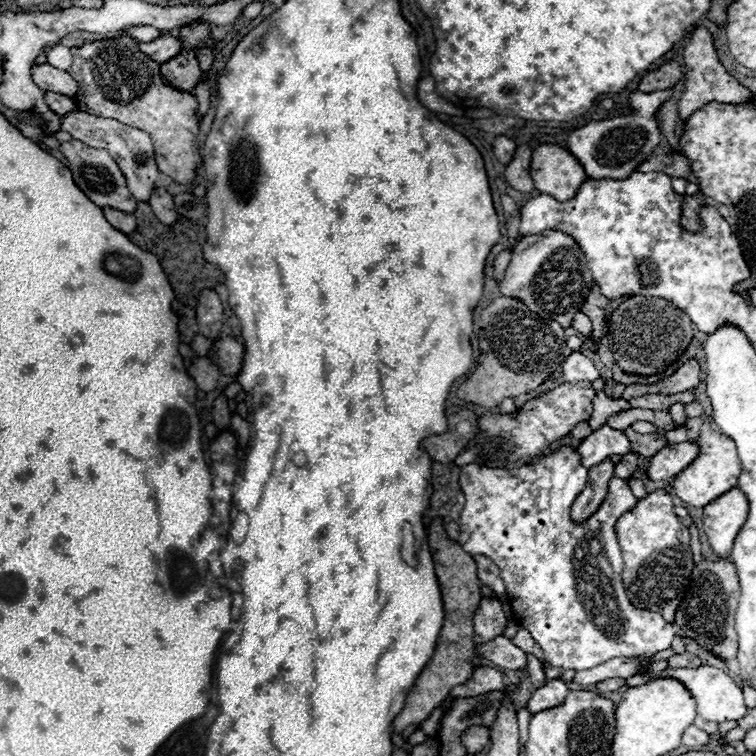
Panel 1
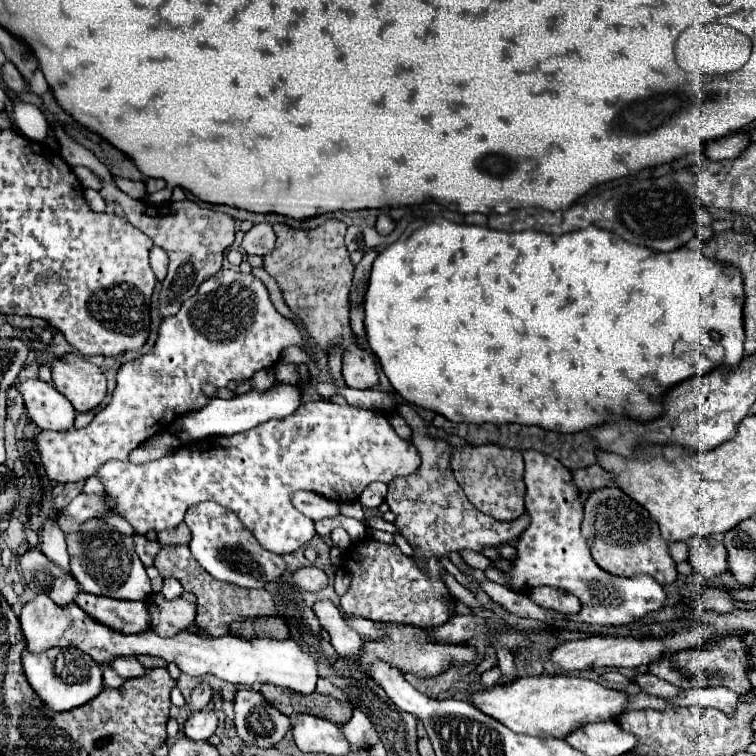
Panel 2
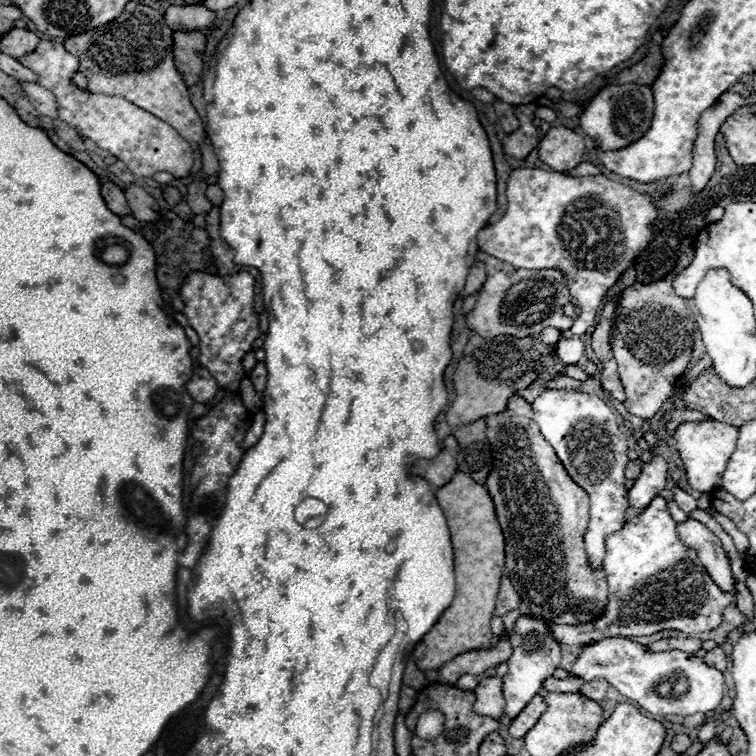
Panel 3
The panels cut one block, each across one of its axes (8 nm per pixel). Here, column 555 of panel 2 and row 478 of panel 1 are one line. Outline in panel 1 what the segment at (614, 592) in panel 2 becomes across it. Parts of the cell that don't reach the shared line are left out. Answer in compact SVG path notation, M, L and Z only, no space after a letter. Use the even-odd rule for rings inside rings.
M560 448L558 452L516 470L492 470L480 464L466 464L460 468L458 478L466 496L460 512L458 544L470 554L488 556L500 568L514 620L530 632L542 648L544 658L564 670L590 670L616 656L648 656L670 648L670 642L676 636L672 624L658 612L632 606L622 584L622 552L614 526L616 520L624 512L630 512L638 502L630 486L620 478L612 478L612 492L606 494L594 516L580 526L572 524L570 506L586 487L587 480L588 470L580 466L574 448Z

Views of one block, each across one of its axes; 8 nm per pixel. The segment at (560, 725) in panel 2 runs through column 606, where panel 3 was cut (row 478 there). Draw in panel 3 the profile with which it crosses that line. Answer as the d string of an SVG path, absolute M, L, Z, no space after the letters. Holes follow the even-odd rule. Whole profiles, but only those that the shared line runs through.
M716 420L684 422L676 428L674 440L676 440L676 450L680 452L680 458L686 468L688 484L698 492L712 492L720 488L722 474L738 442L738 428L728 422L716 422Z

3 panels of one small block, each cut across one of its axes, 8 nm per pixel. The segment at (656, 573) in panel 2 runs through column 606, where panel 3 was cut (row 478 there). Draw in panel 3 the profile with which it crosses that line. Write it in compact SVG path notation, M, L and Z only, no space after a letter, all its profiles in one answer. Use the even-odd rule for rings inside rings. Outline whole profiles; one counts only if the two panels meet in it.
M514 394L510 400L508 400L508 406L504 412L500 414L490 414L484 418L486 420L486 436L490 440L490 448L492 448L492 456L494 456L494 464L492 464L492 470L488 474L488 480L486 480L486 488L494 500L494 506L496 506L496 516L498 516L498 522L502 526L502 532L504 532L504 540L506 540L506 574L510 576L516 592L522 596L522 602L528 604L530 612L536 614L536 616L542 616L542 618L548 618L556 624L568 624L568 626L574 626L574 624L582 624L582 622L592 622L596 618L600 618L604 614L604 608L606 608L606 602L608 602L608 584L606 584L606 574L604 570L592 570L590 568L590 562L588 562L588 556L586 556L586 548L584 548L584 534L586 534L586 526L588 526L588 520L590 520L590 498L588 494L584 492L584 488L580 488L570 476L568 472L564 470L562 462L554 456L554 448L544 440L544 436L540 434L540 428L538 424L534 422L534 412L532 412L532 406L518 394Z

